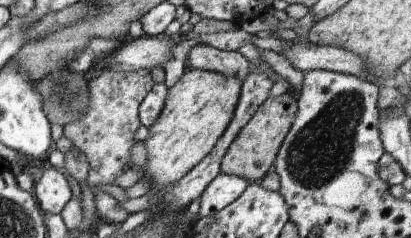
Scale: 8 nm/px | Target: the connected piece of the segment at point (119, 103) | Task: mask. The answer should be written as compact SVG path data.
M148 68L127 72L108 70L92 78L88 82L90 104L84 118L64 126L64 136L88 158L88 186L94 193L102 193L102 186L114 185L114 180L132 167L129 166L130 150L135 144L134 134L141 125L139 107L155 85L150 73Z

